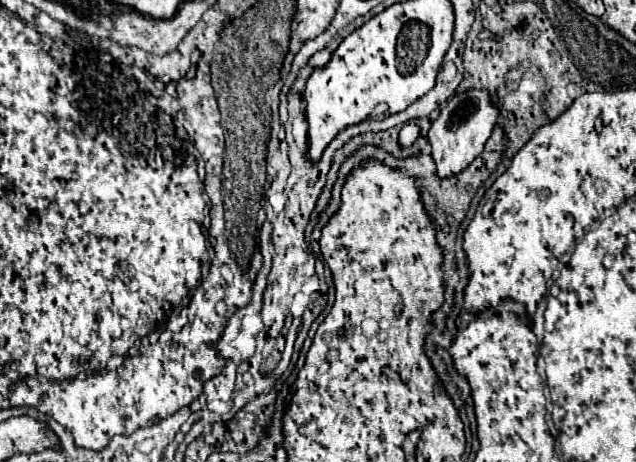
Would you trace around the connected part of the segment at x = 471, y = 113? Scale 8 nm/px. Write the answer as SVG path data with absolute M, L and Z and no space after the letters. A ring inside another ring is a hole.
M470 89L462 95L454 95L448 101L448 105L440 111L440 117L432 123L428 133L428 141L432 145L432 159L436 163L436 175L440 179L448 179L464 171L484 149L484 143L488 141L496 121L498 109L492 107L486 91Z

